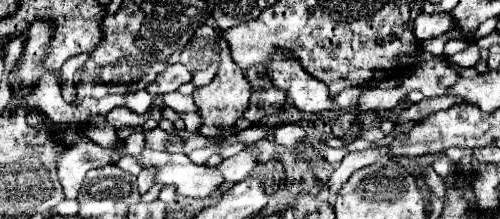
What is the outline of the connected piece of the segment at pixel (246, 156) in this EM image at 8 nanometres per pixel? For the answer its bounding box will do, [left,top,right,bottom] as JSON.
[220,150,256,184]

